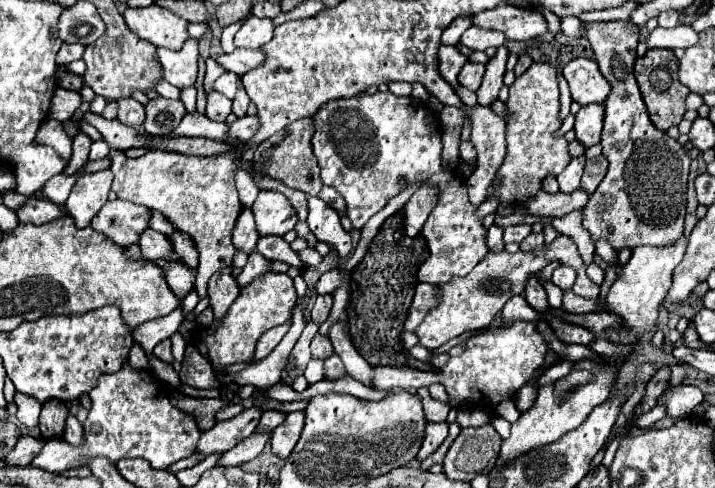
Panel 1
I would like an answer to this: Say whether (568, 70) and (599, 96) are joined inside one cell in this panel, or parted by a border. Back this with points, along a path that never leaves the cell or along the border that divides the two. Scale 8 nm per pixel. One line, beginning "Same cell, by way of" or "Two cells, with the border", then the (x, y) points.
Same cell, by way of (577, 89), (596, 96)

